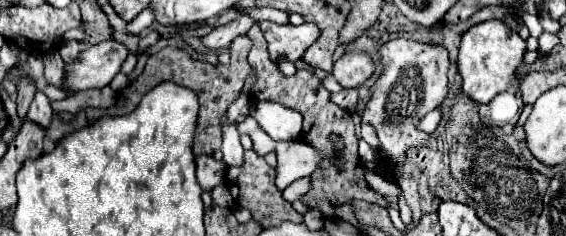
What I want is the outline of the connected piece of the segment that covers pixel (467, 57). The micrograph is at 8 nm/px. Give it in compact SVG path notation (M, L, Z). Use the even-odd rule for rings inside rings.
M485 20L475 24L461 36L461 48L457 58L459 74L463 76L463 92L477 104L489 104L493 96L515 86L517 66L523 62L525 40L511 30L503 20Z

